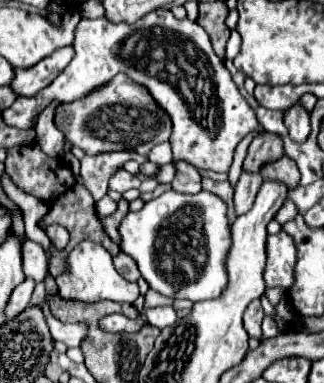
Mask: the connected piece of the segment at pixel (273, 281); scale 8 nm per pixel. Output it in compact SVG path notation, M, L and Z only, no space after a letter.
M280 230L274 236L268 236L266 240L268 262L264 272L266 288L288 290L290 286L294 286L294 262L298 258L296 252L298 250L294 250L294 242L290 242L290 236L284 230Z

